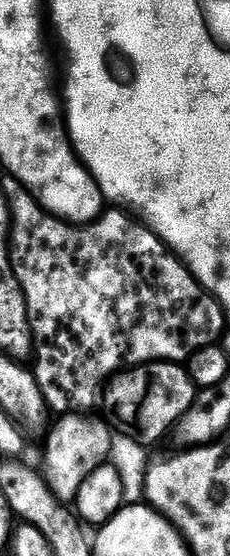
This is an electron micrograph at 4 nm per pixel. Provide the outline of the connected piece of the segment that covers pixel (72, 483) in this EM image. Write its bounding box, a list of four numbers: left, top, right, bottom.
[43,414,113,505]

